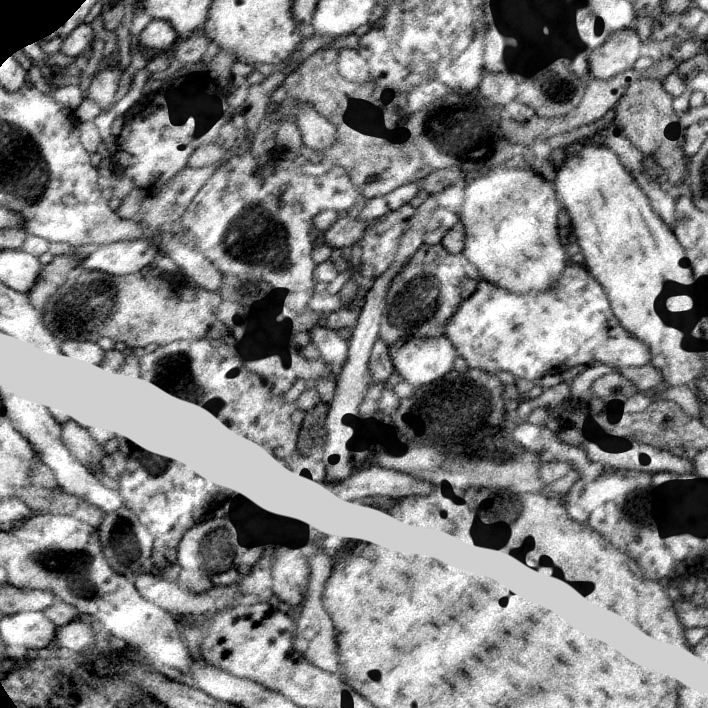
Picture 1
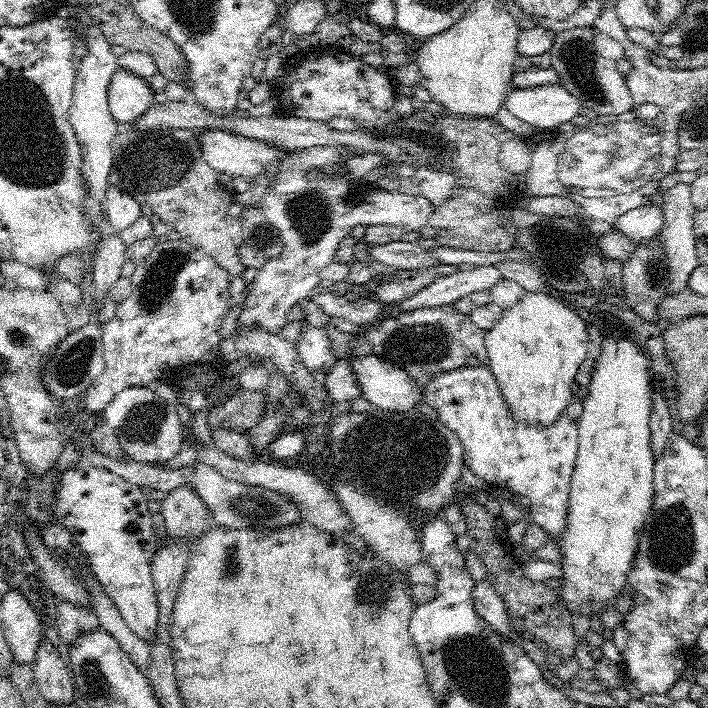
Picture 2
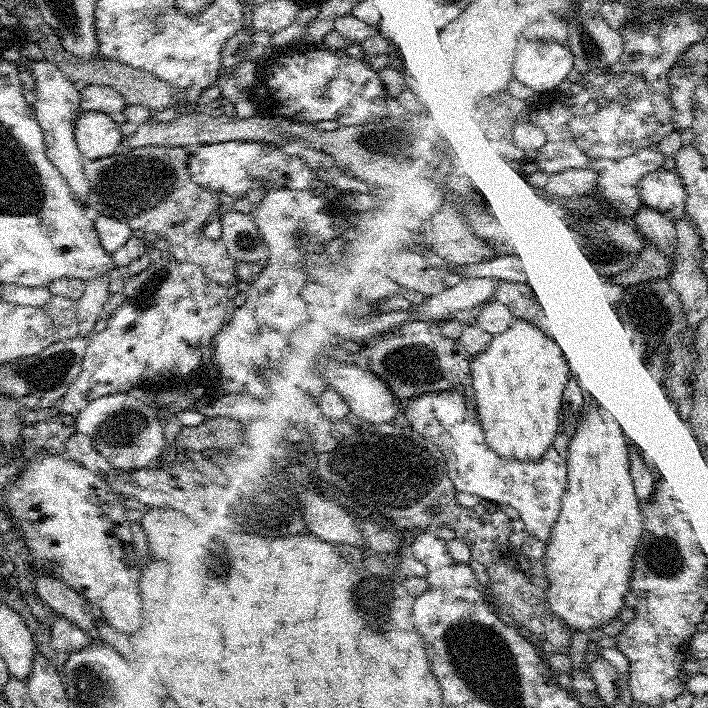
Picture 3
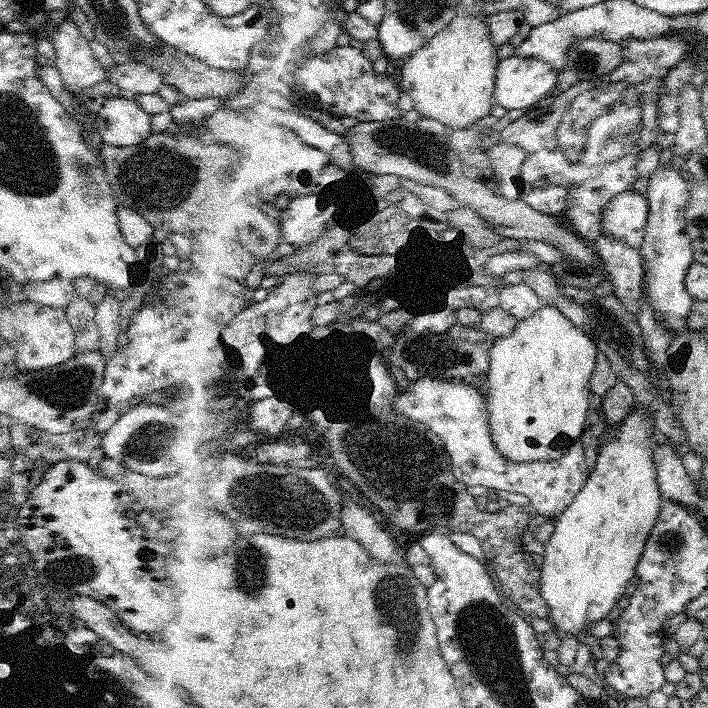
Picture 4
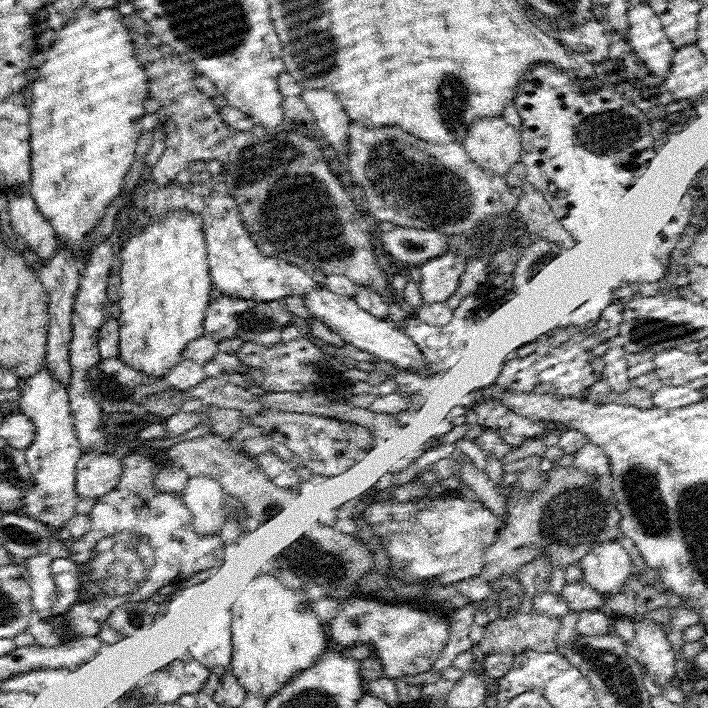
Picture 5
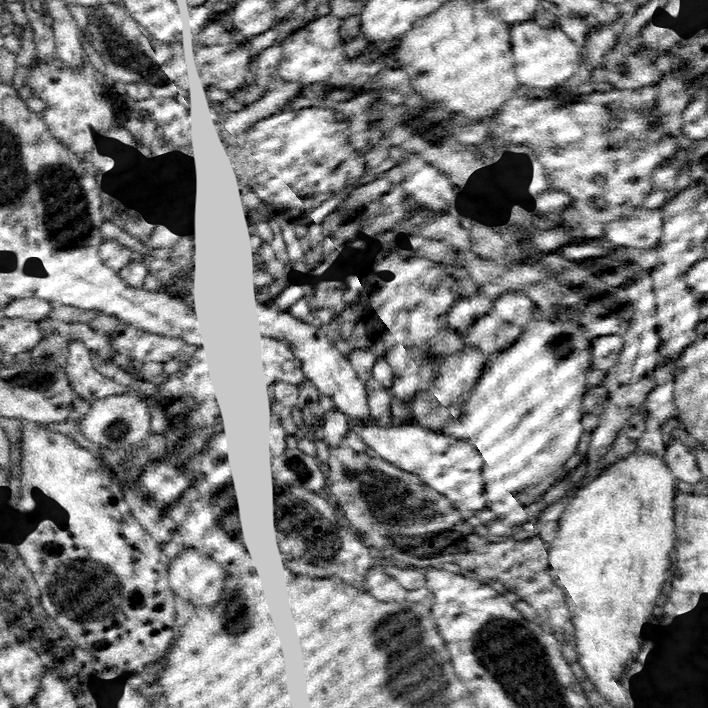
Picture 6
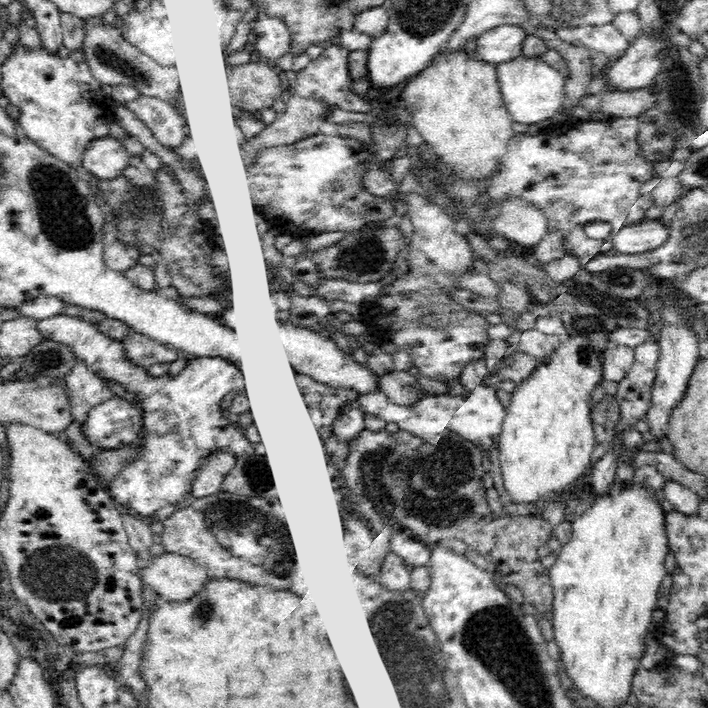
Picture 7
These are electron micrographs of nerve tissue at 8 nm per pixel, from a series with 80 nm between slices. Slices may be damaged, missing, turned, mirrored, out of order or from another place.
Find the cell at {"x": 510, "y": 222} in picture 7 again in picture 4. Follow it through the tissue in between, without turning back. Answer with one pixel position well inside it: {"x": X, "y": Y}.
{"x": 506, "y": 160}

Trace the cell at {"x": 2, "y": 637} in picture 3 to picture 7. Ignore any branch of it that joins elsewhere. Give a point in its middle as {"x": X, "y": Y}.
{"x": 31, "y": 695}

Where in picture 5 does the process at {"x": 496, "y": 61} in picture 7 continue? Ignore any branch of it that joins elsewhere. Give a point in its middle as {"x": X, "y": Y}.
{"x": 229, "y": 693}

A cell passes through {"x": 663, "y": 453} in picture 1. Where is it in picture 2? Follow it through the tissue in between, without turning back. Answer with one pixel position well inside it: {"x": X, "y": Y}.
{"x": 487, "y": 602}

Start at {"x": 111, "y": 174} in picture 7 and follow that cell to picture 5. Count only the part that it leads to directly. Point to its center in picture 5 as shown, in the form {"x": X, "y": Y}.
{"x": 606, "y": 565}

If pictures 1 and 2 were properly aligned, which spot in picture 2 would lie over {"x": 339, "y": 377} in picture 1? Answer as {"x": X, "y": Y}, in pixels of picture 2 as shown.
{"x": 301, "y": 367}

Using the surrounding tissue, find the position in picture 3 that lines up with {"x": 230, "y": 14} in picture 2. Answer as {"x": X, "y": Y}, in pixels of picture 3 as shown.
{"x": 196, "y": 24}

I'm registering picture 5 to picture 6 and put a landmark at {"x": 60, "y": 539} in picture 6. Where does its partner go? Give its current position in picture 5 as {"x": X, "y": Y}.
{"x": 619, "y": 171}

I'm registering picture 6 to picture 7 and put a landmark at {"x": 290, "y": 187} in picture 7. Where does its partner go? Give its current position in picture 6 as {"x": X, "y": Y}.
{"x": 280, "y": 160}

